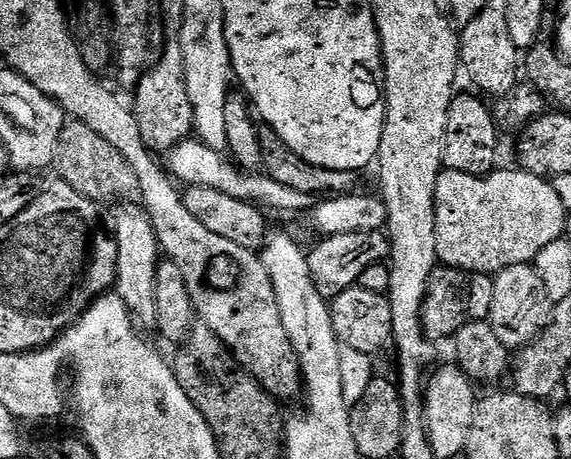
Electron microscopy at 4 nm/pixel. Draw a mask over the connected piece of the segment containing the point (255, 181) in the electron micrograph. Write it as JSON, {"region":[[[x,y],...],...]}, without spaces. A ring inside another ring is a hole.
{"region":[[[197,137],[188,138],[170,148],[164,159],[164,166],[179,184],[186,187],[220,189],[220,193],[228,193],[228,197],[236,197],[240,201],[261,205],[266,209],[271,207],[274,211],[309,212],[316,203],[315,196],[299,193],[297,189],[288,189],[288,185],[280,185],[280,181],[276,181],[271,175],[241,170],[229,154],[223,153],[219,148],[209,147]]]}

